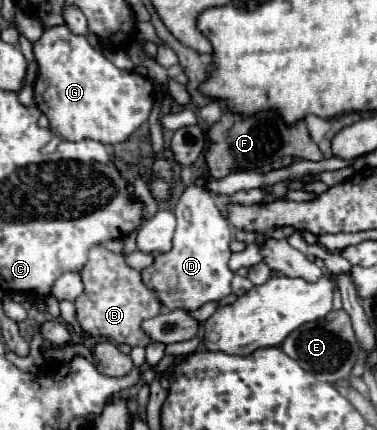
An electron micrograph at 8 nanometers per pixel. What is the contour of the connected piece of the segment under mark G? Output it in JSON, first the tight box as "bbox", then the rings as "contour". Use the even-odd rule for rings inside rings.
{"bbox":[33,26,155,153],"contour":[[[67,26],[47,28],[43,36],[33,42],[33,54],[39,64],[39,74],[35,82],[35,104],[39,110],[49,118],[49,128],[53,132],[50,145],[41,149],[44,153],[56,150],[61,140],[97,140],[101,144],[117,144],[127,140],[147,118],[155,102],[155,88],[147,76],[137,74],[135,70],[121,70],[111,64],[101,50],[95,50],[85,36],[75,36],[69,32]]]}

